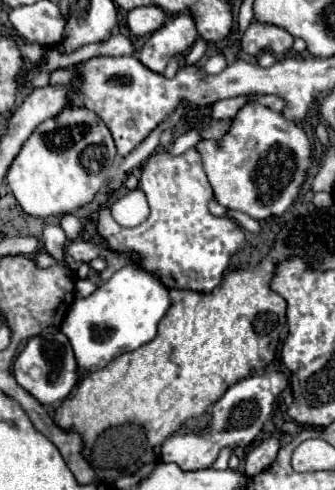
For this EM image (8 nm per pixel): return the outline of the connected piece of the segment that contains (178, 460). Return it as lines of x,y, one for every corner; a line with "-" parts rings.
263,373
263,375
253,375
249,379
243,379
235,383
233,387
227,389
227,393
209,407
211,413
211,423
199,431
199,433
187,433
187,435
171,435
169,439
163,441
161,445
161,461
163,463
175,463
183,471
199,471
199,469
209,469
219,451
223,447
247,447
251,441
261,433
263,423
273,411
273,403
277,395
287,387
287,377
283,373

